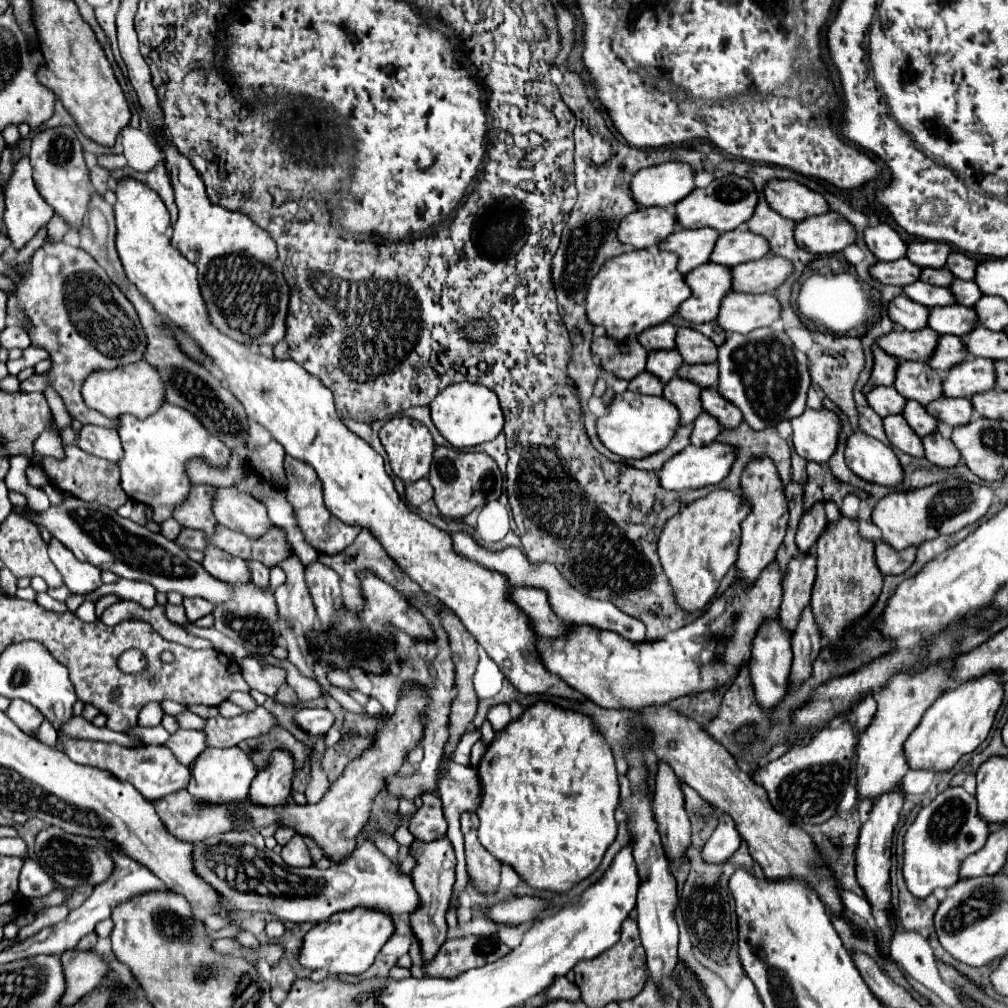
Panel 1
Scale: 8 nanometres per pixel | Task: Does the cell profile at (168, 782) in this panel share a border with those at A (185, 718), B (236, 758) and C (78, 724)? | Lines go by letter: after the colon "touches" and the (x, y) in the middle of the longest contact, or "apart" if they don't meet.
A: apart
B: touches (189, 778)
C: touches (98, 740)

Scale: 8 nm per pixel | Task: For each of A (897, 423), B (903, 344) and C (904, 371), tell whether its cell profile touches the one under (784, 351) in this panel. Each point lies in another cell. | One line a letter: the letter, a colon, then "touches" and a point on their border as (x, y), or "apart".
A: apart
B: apart
C: apart

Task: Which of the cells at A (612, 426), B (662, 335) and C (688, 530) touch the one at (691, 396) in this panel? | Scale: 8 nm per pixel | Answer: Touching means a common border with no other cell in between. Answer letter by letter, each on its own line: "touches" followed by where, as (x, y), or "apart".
A: touches (674, 407)
B: apart
C: apart

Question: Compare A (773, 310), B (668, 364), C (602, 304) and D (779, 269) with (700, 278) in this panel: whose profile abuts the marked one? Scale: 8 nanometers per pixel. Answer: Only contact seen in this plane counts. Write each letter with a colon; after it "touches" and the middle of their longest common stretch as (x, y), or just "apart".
A: touches (719, 304)
B: apart
C: touches (686, 297)
D: touches (730, 279)

